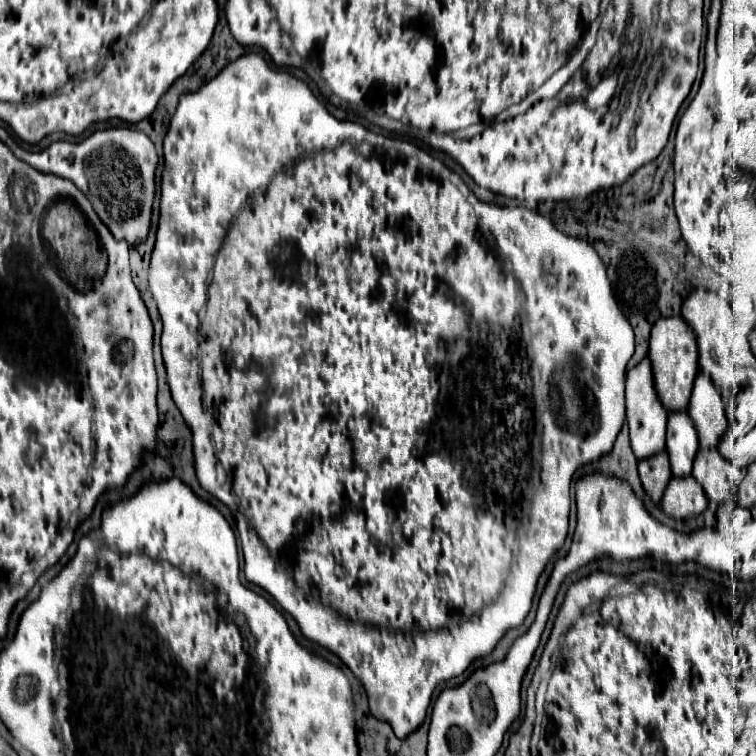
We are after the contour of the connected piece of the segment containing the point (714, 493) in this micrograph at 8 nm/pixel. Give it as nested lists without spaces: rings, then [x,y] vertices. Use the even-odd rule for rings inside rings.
[[[709,449],[699,451],[695,457],[693,475],[711,503],[725,503],[731,495],[731,489],[741,483],[745,471],[739,471],[735,465],[727,463],[717,449]]]

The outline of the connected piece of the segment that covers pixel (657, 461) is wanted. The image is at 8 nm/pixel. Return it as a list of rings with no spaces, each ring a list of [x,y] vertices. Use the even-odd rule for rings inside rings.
[[[663,451],[661,455],[655,455],[655,459],[645,459],[639,461],[639,479],[645,489],[645,493],[659,503],[663,497],[663,491],[671,479],[671,469],[667,463],[667,453]]]

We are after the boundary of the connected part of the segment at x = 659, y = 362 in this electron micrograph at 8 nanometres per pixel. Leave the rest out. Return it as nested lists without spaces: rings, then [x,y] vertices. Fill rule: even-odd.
[[[681,317],[659,319],[659,323],[655,323],[655,327],[651,329],[651,341],[649,341],[649,361],[653,371],[653,385],[665,411],[669,413],[685,411],[689,405],[697,371],[699,371],[699,363],[697,363],[695,335]]]

